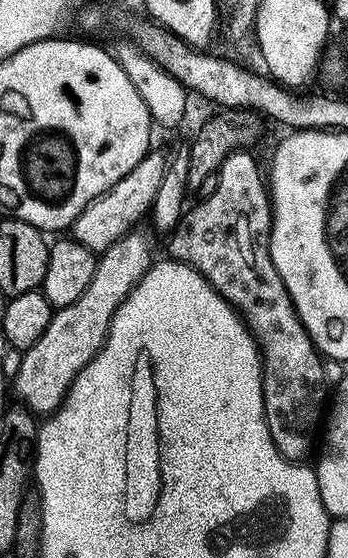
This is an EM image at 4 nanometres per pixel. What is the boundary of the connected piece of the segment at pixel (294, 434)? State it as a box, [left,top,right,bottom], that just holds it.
[168,149,327,463]

